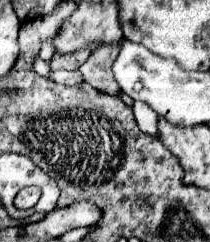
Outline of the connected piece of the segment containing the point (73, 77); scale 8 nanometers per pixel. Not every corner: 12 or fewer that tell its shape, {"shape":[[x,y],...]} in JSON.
{"shape":[[51,70],[48,78],[73,86],[83,82],[79,70]]}

